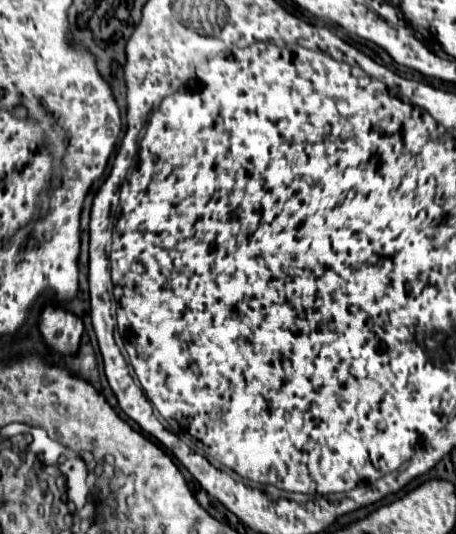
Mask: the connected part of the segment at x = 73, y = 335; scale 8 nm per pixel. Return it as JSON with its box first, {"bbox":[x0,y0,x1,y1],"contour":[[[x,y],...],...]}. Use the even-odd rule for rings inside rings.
{"bbox":[39,305,83,355],"contour":[[[45,305],[39,315],[39,331],[53,351],[61,355],[75,355],[83,335],[83,323],[77,315],[61,307]]]}

